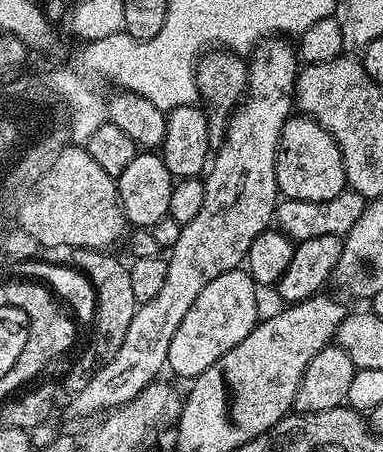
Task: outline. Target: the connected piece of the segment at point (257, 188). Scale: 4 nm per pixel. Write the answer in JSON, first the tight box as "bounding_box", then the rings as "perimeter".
{"bounding_box":[74,40,301,415],"perimeter":[[[264,40],[251,51],[246,95],[232,115],[223,145],[214,151],[213,161],[206,171],[203,184],[205,201],[201,204],[201,212],[197,212],[197,217],[189,220],[189,224],[181,226],[181,236],[177,236],[177,244],[169,248],[167,275],[161,292],[157,292],[153,300],[142,303],[136,309],[133,321],[129,324],[129,332],[125,332],[125,341],[117,351],[117,356],[113,356],[113,360],[104,361],[103,367],[95,371],[89,384],[76,398],[74,413],[102,415],[117,406],[123,406],[126,402],[132,402],[150,382],[156,381],[162,375],[159,373],[167,366],[173,332],[181,328],[181,320],[185,320],[185,312],[193,308],[193,300],[201,296],[201,288],[205,288],[209,280],[217,280],[217,276],[225,272],[240,269],[253,240],[257,240],[257,236],[261,236],[261,232],[272,225],[276,206],[281,201],[279,185],[275,179],[277,144],[281,140],[281,132],[287,119],[293,114],[295,79],[299,77],[301,69],[301,59],[296,47],[287,42],[290,41]]]}

